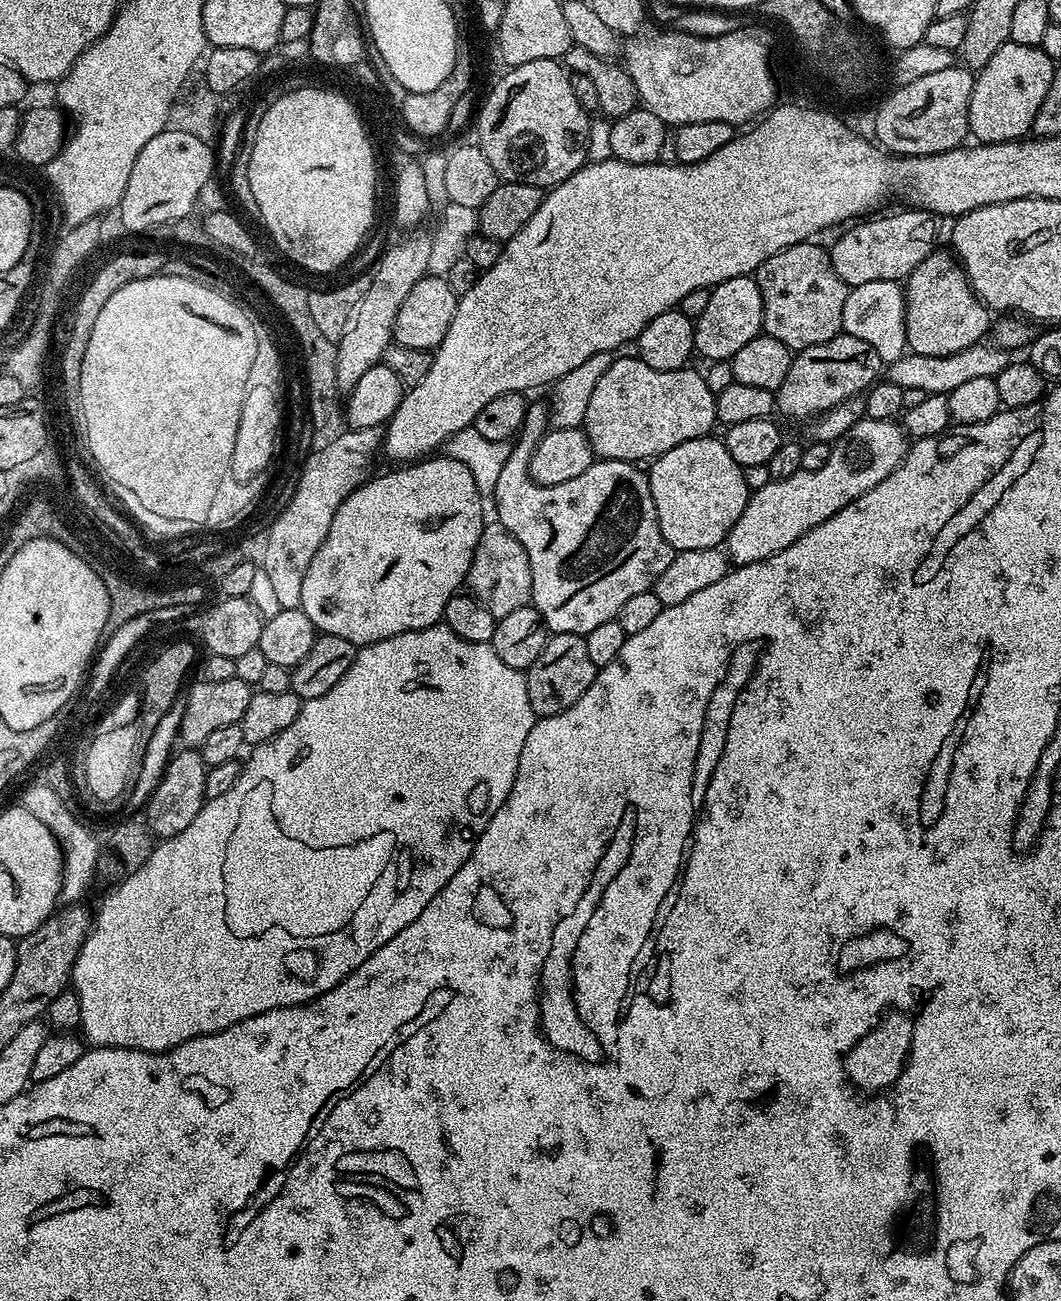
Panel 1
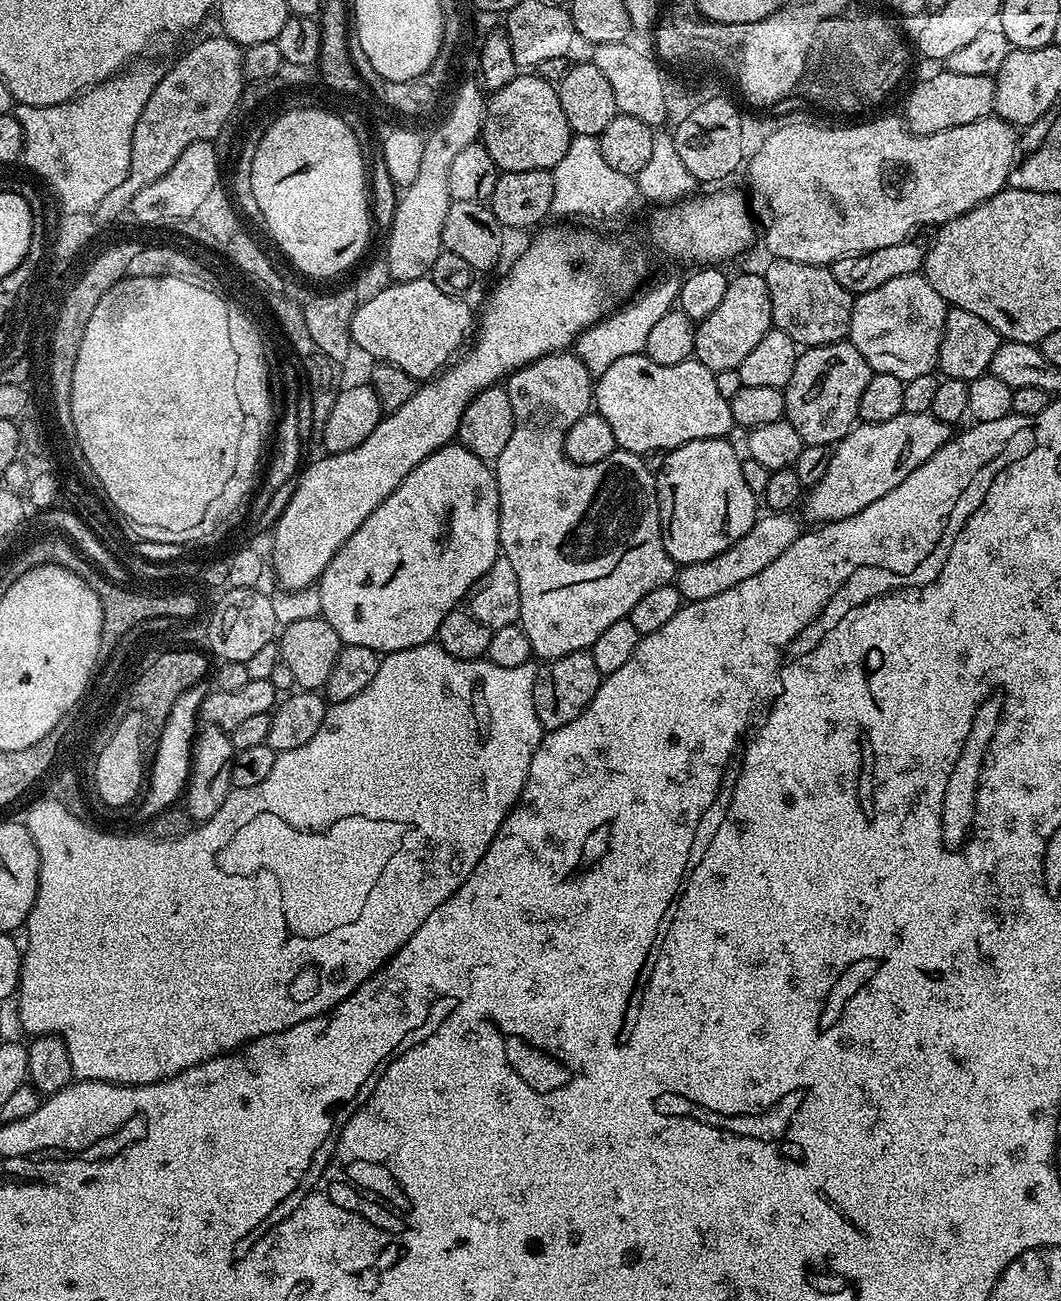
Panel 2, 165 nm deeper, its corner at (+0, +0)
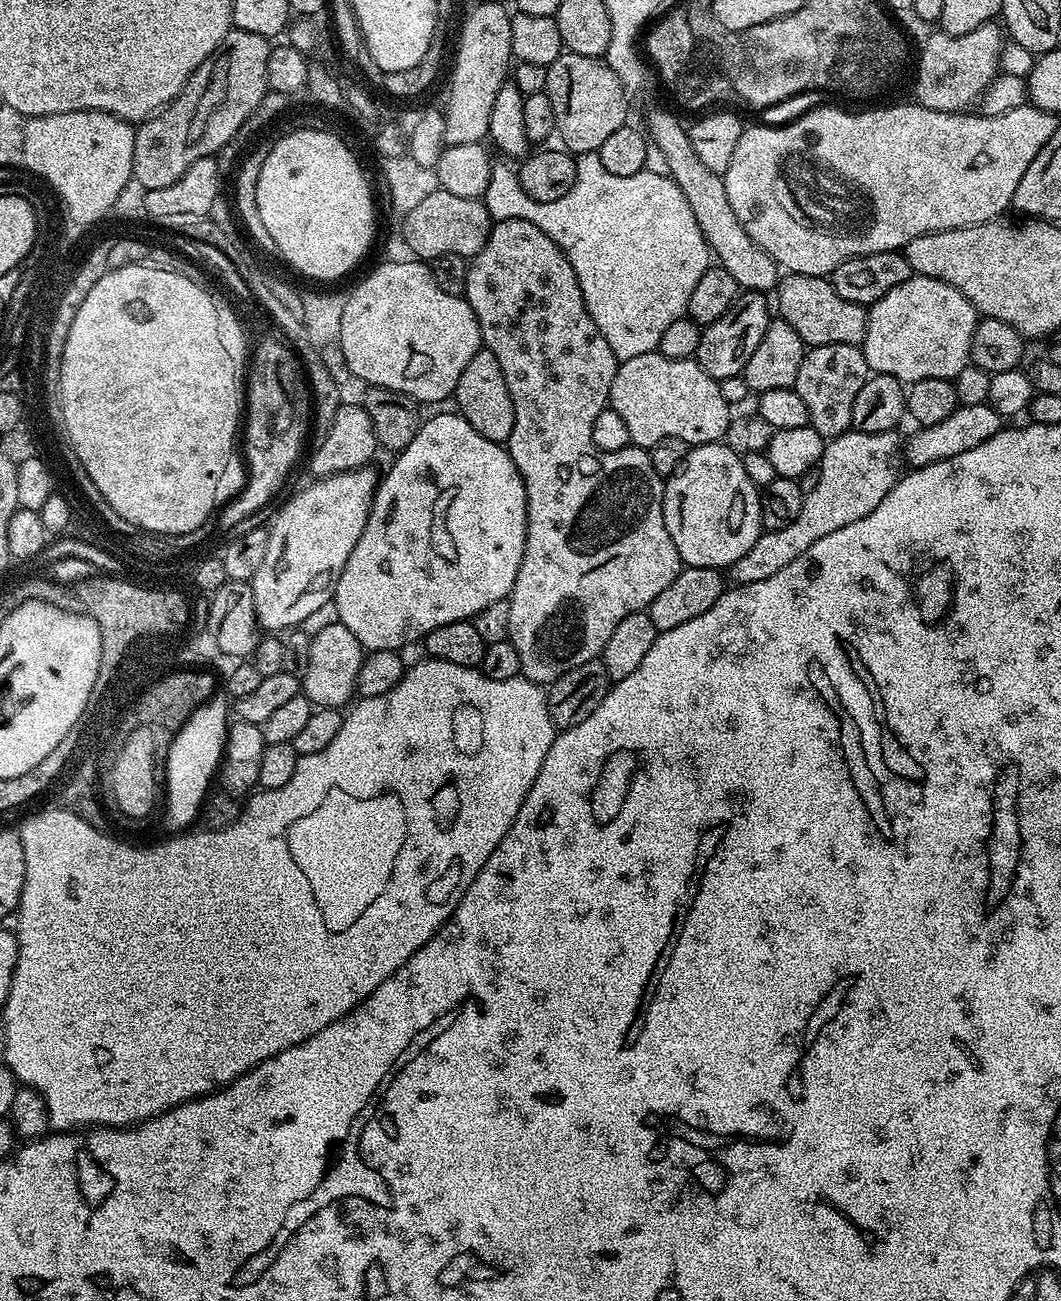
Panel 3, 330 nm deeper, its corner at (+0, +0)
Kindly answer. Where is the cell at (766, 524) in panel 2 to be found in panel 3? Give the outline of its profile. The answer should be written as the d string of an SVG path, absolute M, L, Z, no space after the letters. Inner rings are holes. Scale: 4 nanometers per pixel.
M849 430L831 437L825 443L818 465L818 486L806 493L798 518L783 530L761 531L754 546L750 546L738 562L730 565L733 581L736 584L762 582L762 578L778 574L782 566L790 566L798 554L806 554L818 538L826 538L826 534L834 534L834 530L842 530L842 526L850 526L850 522L858 522L858 518L866 518L866 514L870 514L870 510L890 494L902 475L902 436L898 433L896 430L882 433Z

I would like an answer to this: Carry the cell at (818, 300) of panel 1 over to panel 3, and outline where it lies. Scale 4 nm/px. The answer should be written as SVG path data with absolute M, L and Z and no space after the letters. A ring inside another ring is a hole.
M797 272L781 275L774 289L774 308L779 319L794 326L794 330L798 330L805 345L863 345L868 321L865 305L846 302L846 298L842 298L842 294L834 290L831 279L822 276L807 276Z

